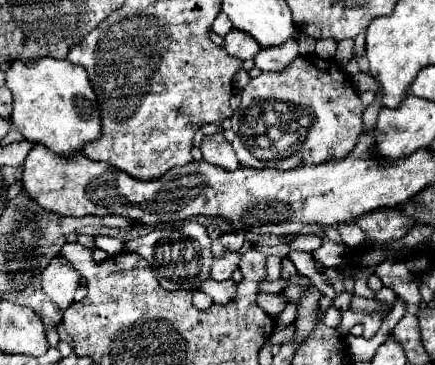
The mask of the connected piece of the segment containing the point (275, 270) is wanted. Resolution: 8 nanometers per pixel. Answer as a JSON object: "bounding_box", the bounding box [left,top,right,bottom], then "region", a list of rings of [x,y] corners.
{"bounding_box":[267,257,281,283],"region":[[[267,257],[267,281],[269,283],[279,279],[279,265],[281,265],[281,257]]]}

